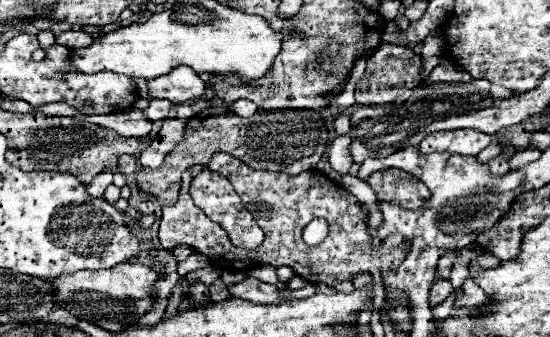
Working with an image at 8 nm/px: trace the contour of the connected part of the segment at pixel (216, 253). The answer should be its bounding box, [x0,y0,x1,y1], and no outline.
[159,166,237,264]

